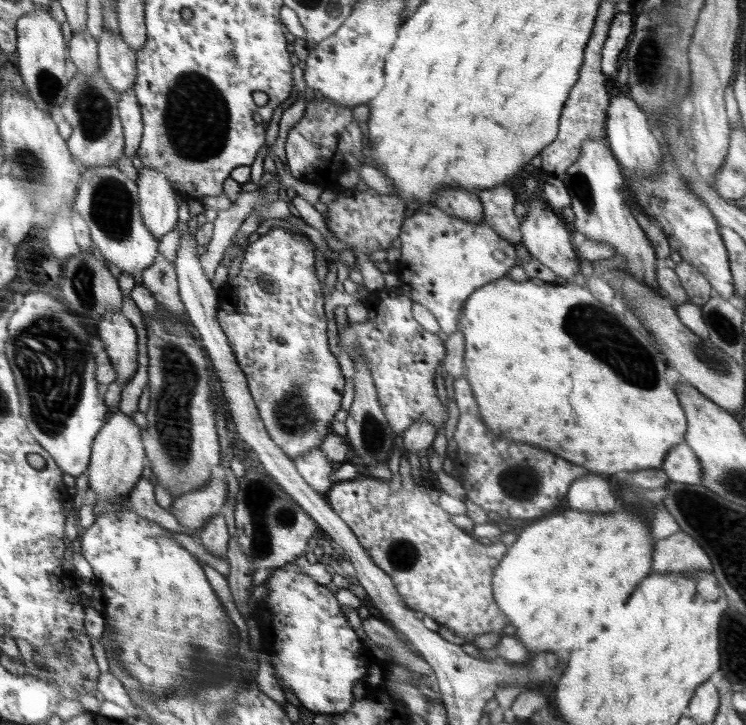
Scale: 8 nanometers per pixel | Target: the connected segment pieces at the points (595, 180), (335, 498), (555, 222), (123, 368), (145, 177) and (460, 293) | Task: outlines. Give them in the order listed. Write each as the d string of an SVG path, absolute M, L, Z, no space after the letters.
M590 137L589 140L585 142L578 161L560 176L571 198L570 207L575 214L573 225L576 232L581 232L584 238L594 242L610 244L616 253L628 260L626 272L636 282L662 293L657 280L657 253L652 243L648 242L643 227L634 219L633 212L624 202L624 178L618 168L617 158L603 139Z
M357 477L334 483L325 495L332 510L356 535L359 546L392 579L408 607L424 612L440 626L444 625L468 640L486 632L498 632L500 635L500 630L508 624L508 617L494 600L491 582L494 569L507 551L506 544L476 544L463 529L448 522L450 514L432 504L428 491L420 491L418 485L414 491L407 491L404 487L400 491L392 491L386 480Z
M526 176L521 184L525 188L525 193L530 196L529 203L524 203L526 207L526 216L521 225L522 244L529 250L531 256L539 260L546 268L550 268L554 274L557 274L558 281L565 283L574 282L574 276L580 275L578 270L578 261L574 248L570 244L570 232L566 228L566 224L562 222L560 216L556 216L552 212L553 208L546 208L538 202L538 194L536 194L536 180L531 176Z
M107 310L96 332L100 347L105 351L116 372L116 382L126 384L136 372L136 330L126 320L121 310Z
M144 167L136 174L139 208L145 228L156 240L178 226L178 204L169 176Z
M422 205L413 216L406 218L399 234L401 240L400 262L406 266L401 277L402 294L412 298L416 304L422 304L436 317L444 337L457 330L457 322L465 300L478 288L498 280L510 270L518 269L515 245L498 236L484 220L480 223L468 223L460 218L444 214L434 205Z

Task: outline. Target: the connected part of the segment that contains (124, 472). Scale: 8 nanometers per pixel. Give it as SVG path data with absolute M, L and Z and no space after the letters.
M119 410L102 426L93 442L92 460L87 469L88 488L95 492L98 502L129 494L140 481L144 470L145 444L142 443L140 428L132 422L132 418L128 418L128 414Z

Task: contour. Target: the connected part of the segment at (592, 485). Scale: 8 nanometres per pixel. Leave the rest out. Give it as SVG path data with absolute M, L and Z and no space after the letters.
M594 474L574 482L574 486L570 486L568 494L570 494L570 498L565 498L564 502L570 509L606 514L606 512L612 512L612 508L616 508L608 482Z

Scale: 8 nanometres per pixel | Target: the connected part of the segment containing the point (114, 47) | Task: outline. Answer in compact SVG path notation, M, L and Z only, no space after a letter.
M103 27L97 43L97 55L99 70L121 98L120 92L133 88L137 77L136 51L128 48L121 34L113 35Z

